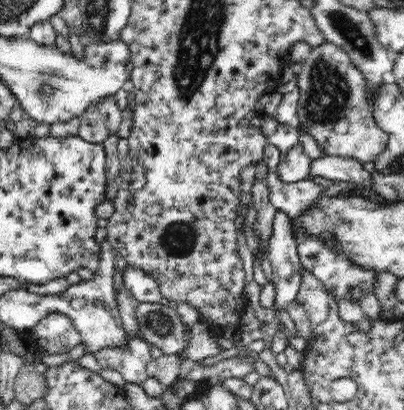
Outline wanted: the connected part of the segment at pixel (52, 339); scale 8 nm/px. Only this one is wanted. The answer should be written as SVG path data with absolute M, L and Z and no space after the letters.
M60 312L48 314L32 332L24 333L29 348L32 351L49 350L50 354L56 352L69 352L82 342L81 334L70 321L70 318Z

